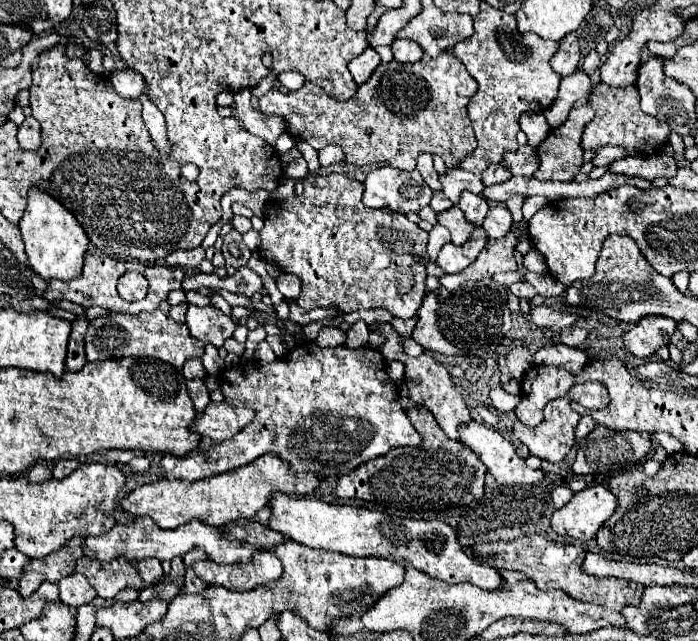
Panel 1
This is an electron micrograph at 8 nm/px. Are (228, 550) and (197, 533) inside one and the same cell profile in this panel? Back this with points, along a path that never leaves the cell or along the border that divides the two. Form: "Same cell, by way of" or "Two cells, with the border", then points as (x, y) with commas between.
Same cell, by way of (223, 551)

